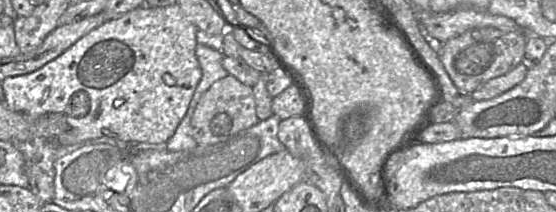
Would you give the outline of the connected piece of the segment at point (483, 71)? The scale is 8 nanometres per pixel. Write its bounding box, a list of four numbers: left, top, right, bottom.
[438,27,528,94]

